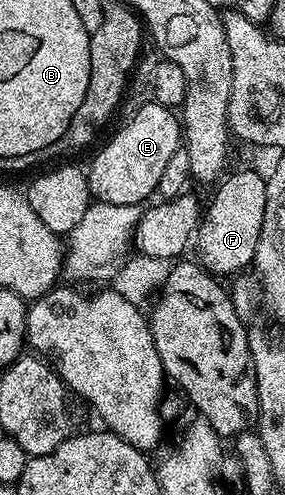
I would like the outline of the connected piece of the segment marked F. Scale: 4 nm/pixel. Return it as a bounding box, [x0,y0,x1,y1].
[195,169,267,275]

